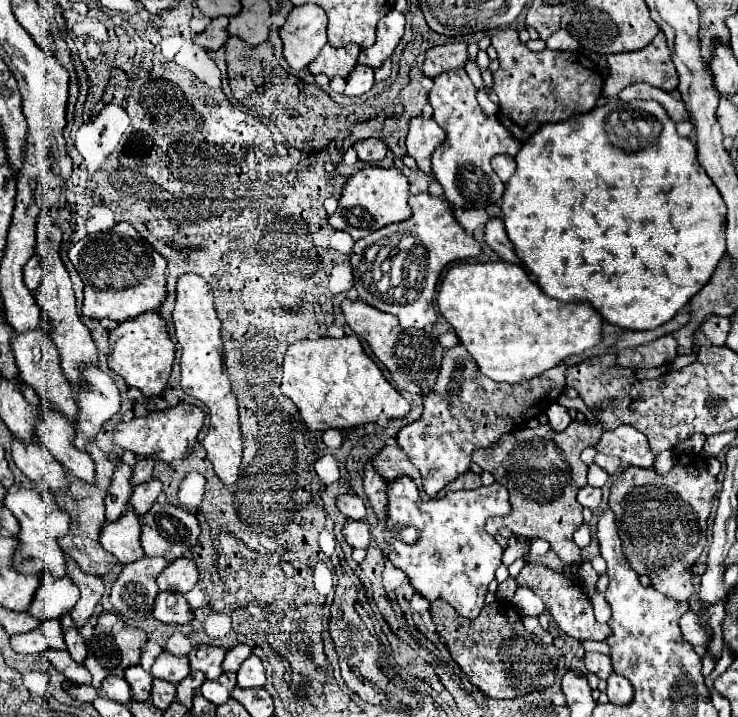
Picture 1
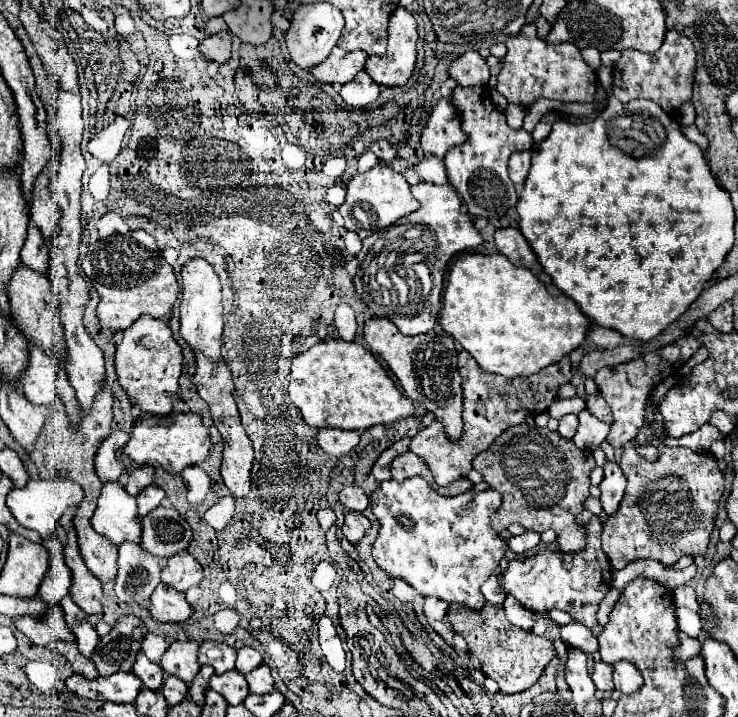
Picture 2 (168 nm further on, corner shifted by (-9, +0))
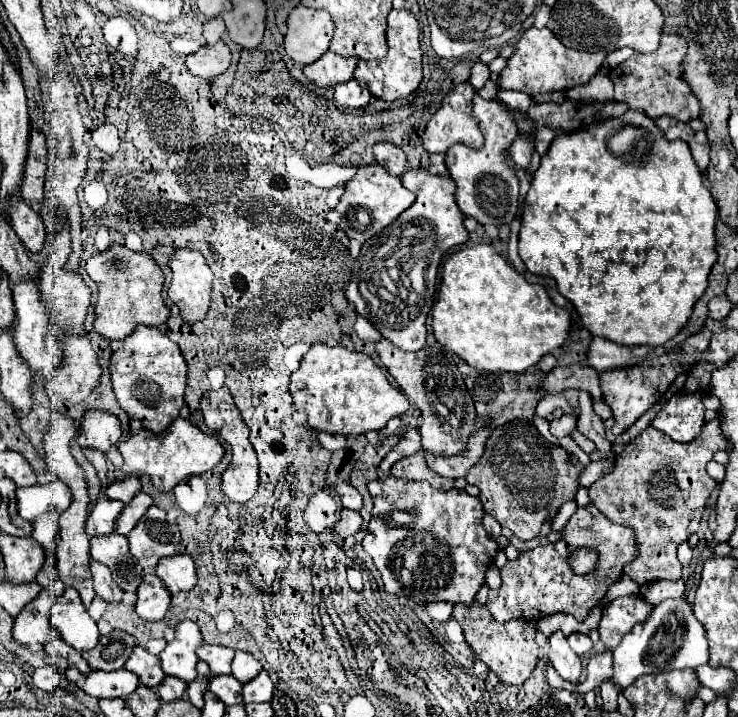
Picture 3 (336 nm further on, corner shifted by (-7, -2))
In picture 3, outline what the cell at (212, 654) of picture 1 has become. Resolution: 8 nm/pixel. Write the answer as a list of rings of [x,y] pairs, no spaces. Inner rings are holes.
[[[201,646],[197,650],[199,660],[207,662],[213,674],[231,674],[231,660],[233,660],[233,650],[225,646]]]

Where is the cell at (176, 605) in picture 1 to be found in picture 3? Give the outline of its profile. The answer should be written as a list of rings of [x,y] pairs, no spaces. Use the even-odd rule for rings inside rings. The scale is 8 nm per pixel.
[[[145,574],[143,582],[139,584],[139,590],[137,590],[135,612],[143,620],[155,622],[165,616],[169,606],[171,606],[171,596],[163,588],[163,582],[159,578],[155,578],[155,574]]]

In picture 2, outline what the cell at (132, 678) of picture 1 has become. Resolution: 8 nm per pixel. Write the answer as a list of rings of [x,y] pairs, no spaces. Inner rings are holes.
[[[143,652],[137,654],[137,660],[133,664],[133,672],[141,678],[141,682],[151,688],[151,690],[159,690],[163,686],[163,670],[159,664],[153,664],[147,660],[147,656]]]

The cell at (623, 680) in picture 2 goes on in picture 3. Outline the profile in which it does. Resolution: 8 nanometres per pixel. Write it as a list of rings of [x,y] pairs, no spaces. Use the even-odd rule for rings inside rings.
[[[669,598],[657,604],[649,618],[639,622],[631,632],[625,634],[621,644],[613,650],[613,680],[621,686],[627,688],[633,684],[639,676],[643,674],[655,674],[655,672],[665,672],[673,668],[697,668],[701,664],[709,662],[709,646],[705,638],[703,624],[695,618],[691,604],[687,598]]]

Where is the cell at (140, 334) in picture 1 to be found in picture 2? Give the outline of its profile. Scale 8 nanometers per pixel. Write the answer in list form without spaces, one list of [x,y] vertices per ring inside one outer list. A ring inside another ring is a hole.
[[[141,316],[131,328],[123,332],[121,342],[117,342],[115,350],[115,368],[117,380],[129,394],[133,402],[141,406],[141,410],[155,416],[169,416],[173,400],[179,390],[179,376],[183,368],[181,346],[175,342],[171,328],[157,318]]]

